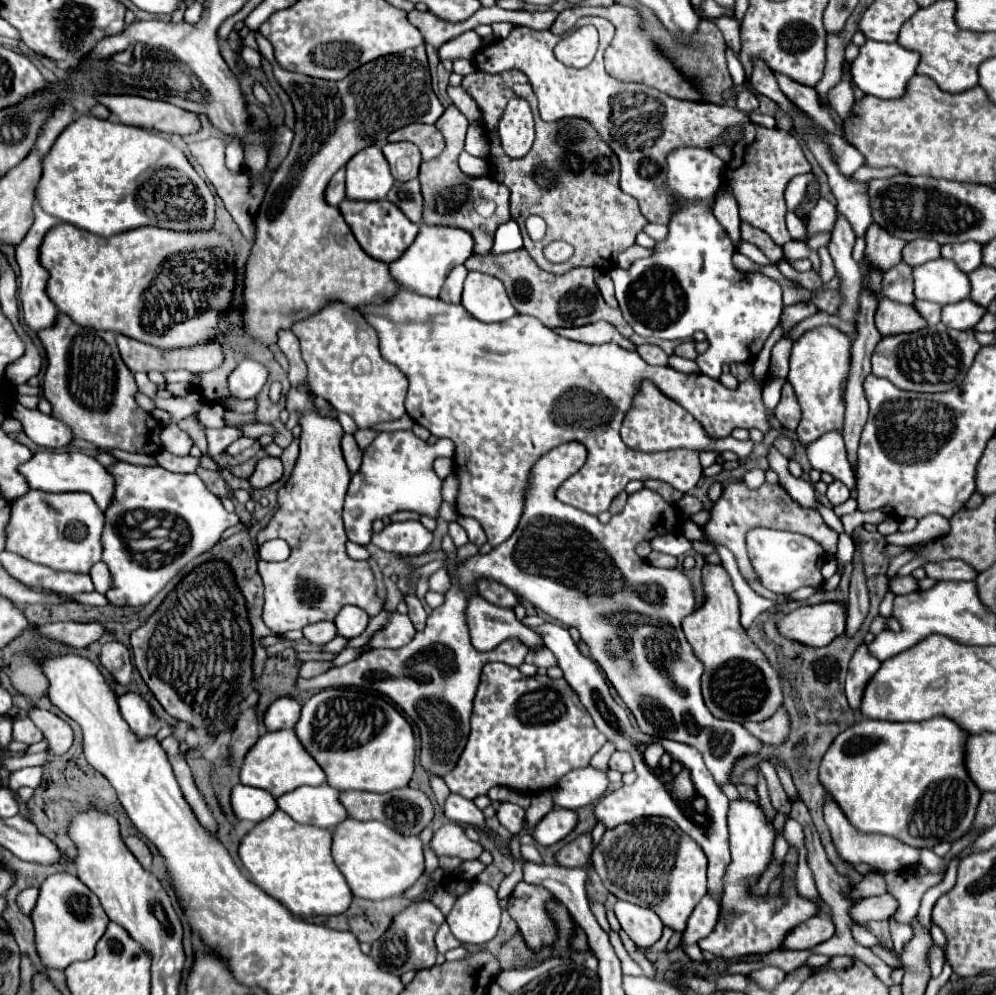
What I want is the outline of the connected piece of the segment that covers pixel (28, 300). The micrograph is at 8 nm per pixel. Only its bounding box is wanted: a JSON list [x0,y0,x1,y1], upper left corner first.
[16,203,60,333]

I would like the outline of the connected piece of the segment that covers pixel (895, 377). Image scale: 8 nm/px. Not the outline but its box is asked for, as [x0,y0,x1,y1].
[872,323,980,393]

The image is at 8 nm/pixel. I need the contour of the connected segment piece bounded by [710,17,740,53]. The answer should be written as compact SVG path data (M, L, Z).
M720 17L720 19L710 19L718 25L718 29L724 33L726 43L736 51L740 51L740 25L738 21L730 21L728 17Z

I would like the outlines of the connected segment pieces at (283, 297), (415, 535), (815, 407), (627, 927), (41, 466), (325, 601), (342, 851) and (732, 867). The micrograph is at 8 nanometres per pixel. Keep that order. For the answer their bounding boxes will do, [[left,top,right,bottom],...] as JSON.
[[244,33,444,345],[372,521,432,555],[788,327,852,447],[614,901,662,949],[18,451,112,511],[256,387,384,635],[332,819,424,899],[698,799,818,959]]

